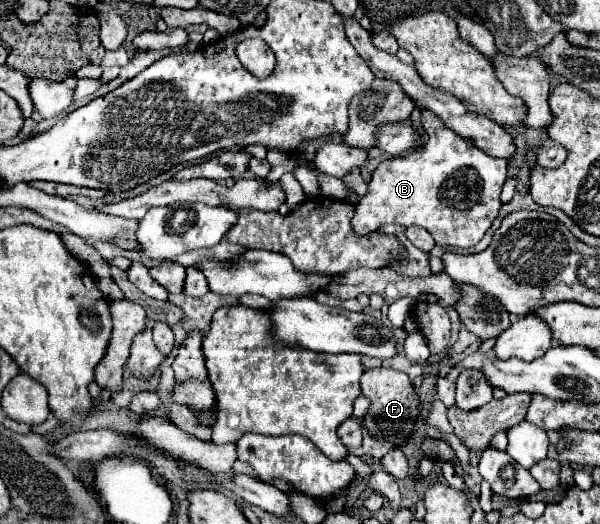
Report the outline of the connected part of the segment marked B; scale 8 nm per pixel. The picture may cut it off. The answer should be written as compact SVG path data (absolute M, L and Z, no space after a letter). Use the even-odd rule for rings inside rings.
M421 111L421 127L425 131L421 147L417 147L411 153L391 157L375 169L367 195L355 205L353 229L357 235L367 235L387 223L395 223L401 227L417 225L427 229L437 245L443 247L451 245L451 247L465 247L465 249L473 247L483 239L493 219L499 215L501 209L499 195L507 179L507 161L487 155L485 151L475 147L473 141L457 135L431 111Z

